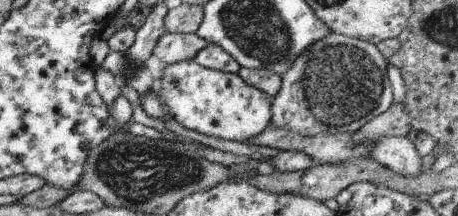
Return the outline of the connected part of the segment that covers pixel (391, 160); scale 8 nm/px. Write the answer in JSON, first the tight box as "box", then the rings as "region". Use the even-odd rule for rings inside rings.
{"box":[367,136,424,177],"region":[[[412,136],[380,137],[372,144],[367,158],[371,158],[384,167],[389,167],[399,175],[415,177],[424,171],[422,158],[419,157]]]}

